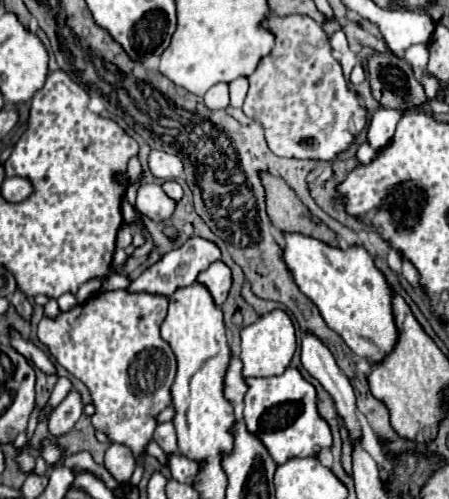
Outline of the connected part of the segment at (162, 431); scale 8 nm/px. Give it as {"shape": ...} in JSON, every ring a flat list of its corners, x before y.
{"shape":[[167,421,167,423,159,423,155,433,153,433,153,441,169,455,179,455,177,453,177,437,175,437,175,429,173,429,173,423]]}

